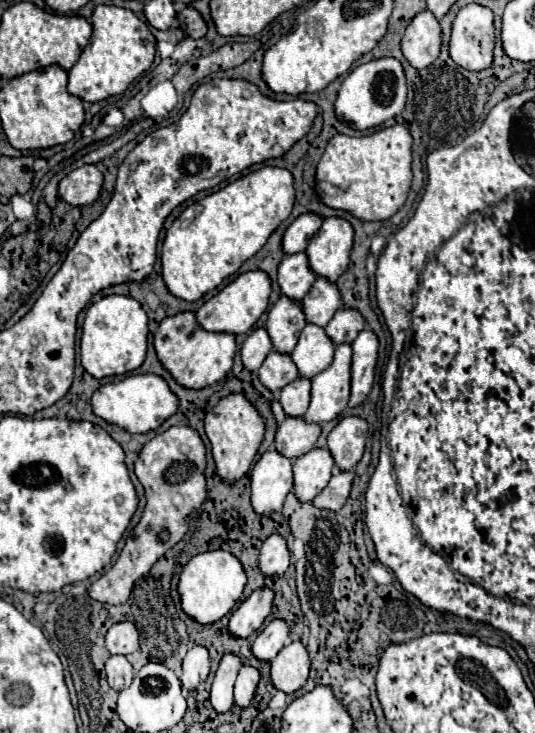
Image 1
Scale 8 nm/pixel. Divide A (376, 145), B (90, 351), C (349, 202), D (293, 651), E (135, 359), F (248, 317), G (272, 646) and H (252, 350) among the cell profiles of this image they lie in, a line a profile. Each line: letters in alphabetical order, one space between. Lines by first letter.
A C
B E
D
F
G
H

